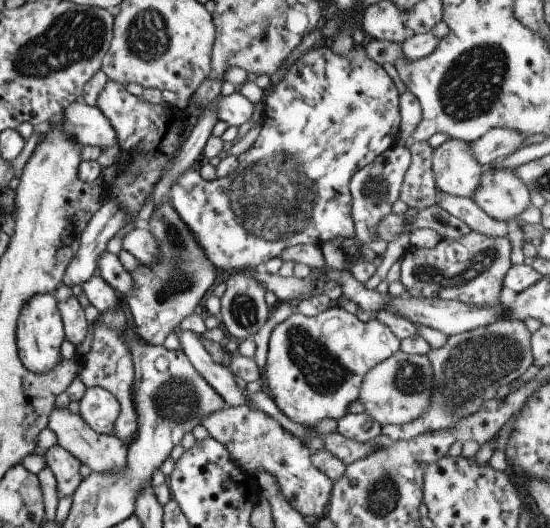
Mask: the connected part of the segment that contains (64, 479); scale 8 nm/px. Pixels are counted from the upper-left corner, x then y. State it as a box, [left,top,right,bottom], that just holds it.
[26,446,83,499]

